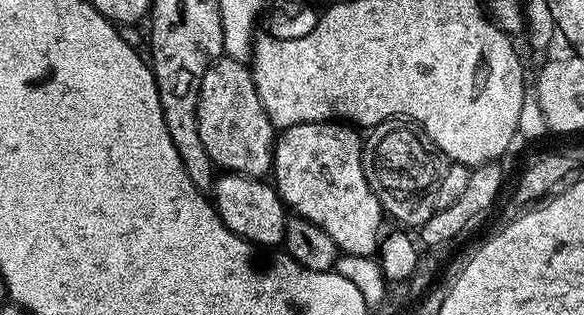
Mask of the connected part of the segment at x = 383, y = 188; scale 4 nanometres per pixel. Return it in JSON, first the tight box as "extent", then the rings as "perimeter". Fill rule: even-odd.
{"extent":[363,118,449,229],"perimeter":[[[402,118],[388,119],[370,128],[363,139],[363,168],[384,212],[399,223],[418,229],[431,220],[439,207],[441,181],[449,160],[422,127]]]}

